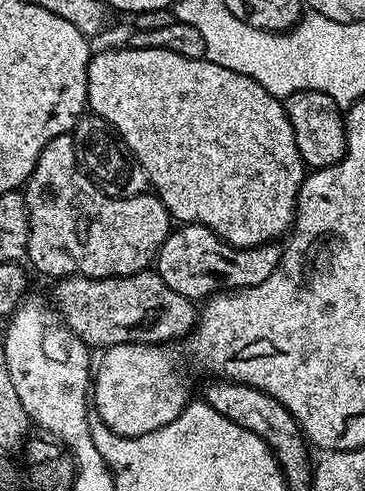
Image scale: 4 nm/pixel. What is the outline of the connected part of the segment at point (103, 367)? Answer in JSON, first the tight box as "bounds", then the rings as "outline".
{"bounds":[94,343,190,437],"outline":[[[123,343],[103,352],[104,360],[99,360],[94,371],[94,411],[100,414],[99,422],[122,437],[142,437],[142,433],[162,429],[162,425],[168,425],[184,412],[190,402],[188,383],[184,380],[183,365],[172,360],[171,349],[163,343]]]}

